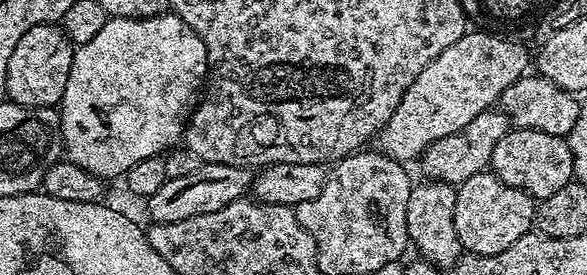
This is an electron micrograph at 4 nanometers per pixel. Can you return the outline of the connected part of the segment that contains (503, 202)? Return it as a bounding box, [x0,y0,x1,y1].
[456,170,536,256]

